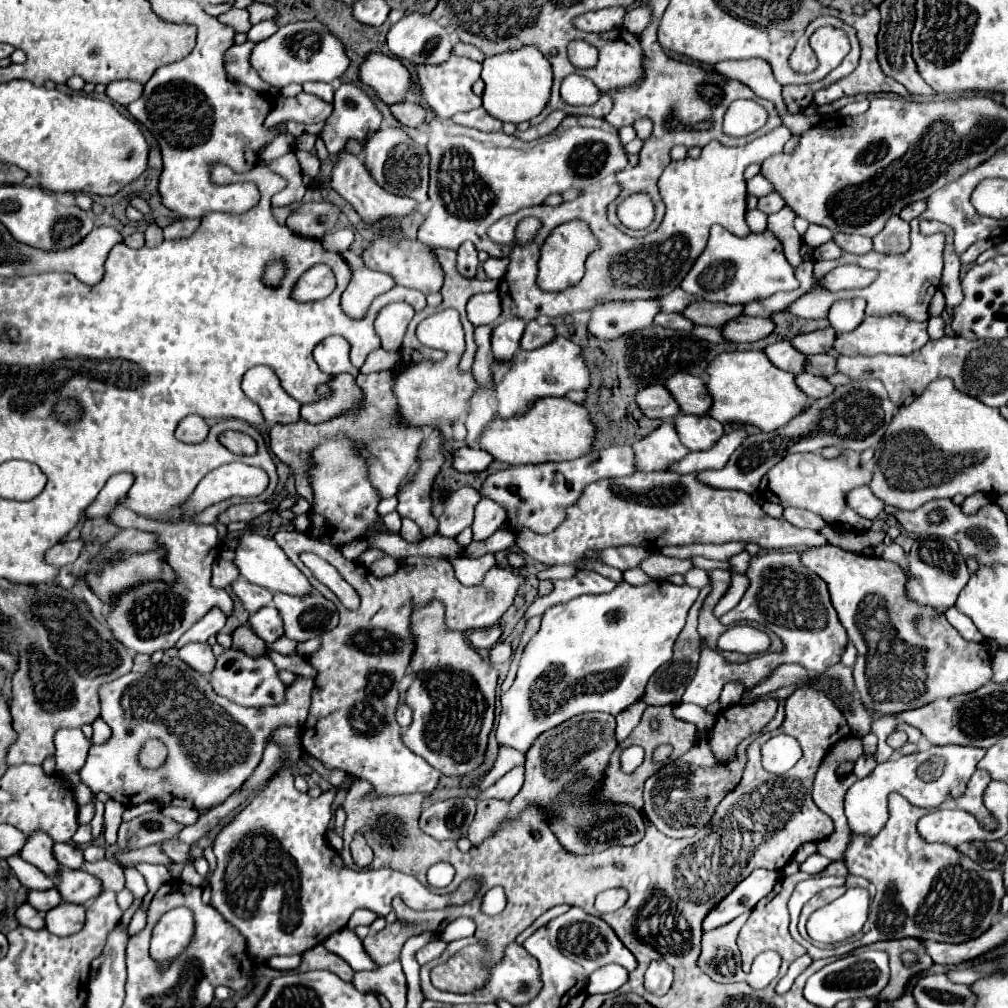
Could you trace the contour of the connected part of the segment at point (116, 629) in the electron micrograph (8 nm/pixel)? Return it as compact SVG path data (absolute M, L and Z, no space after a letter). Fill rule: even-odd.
M114 508L108 512L108 522L118 528L136 528L142 532L158 534L158 548L166 550L164 560L174 570L176 580L148 580L140 586L128 588L116 596L114 604L104 614L106 624L110 626L114 638L122 642L134 654L154 654L156 650L174 648L178 638L192 628L212 606L218 606L224 614L232 612L232 598L228 592L212 588L212 564L220 554L220 540L214 526L196 526L192 522L182 522L180 526L164 526L148 518L132 514L128 508Z

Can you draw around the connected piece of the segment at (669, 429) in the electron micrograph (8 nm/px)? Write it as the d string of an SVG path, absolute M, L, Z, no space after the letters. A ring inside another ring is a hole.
M664 420L652 434L632 444L638 458L638 470L654 472L666 470L668 464L684 458L688 448L680 442L672 420Z

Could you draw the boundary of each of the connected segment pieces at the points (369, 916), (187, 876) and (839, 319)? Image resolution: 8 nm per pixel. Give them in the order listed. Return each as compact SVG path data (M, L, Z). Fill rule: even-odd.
M358 908L358 910L352 914L352 918L350 918L350 922L348 922L348 928L356 928L356 926L360 926L360 924L370 926L376 918L378 918L376 912L372 912L372 910L368 910L368 908Z
M186 866L184 872L182 872L182 876L180 876L180 880L188 882L190 886L200 886L200 888L204 888L204 878L194 870L194 866Z
M856 298L856 300L836 300L830 306L830 312L828 312L830 326L836 332L852 332L862 322L864 308L866 308L866 302L862 298Z

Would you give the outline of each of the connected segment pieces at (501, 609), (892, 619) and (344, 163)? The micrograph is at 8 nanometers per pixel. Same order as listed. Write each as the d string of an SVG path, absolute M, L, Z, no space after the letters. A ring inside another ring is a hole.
M282 528L276 532L274 540L278 542L278 546L286 552L286 556L296 564L296 568L310 580L312 588L316 592L320 592L322 584L312 576L312 572L302 564L300 554L302 552L312 552L320 558L324 558L326 562L330 562L340 576L358 592L360 596L360 608L358 610L346 610L338 598L332 592L320 592L322 596L326 596L328 600L332 600L338 608L340 614L340 622L334 630L324 632L322 634L322 644L320 648L310 654L306 660L308 664L318 672L314 678L314 690L312 690L312 706L310 706L310 716L304 724L302 730L302 746L304 750L318 758L320 762L324 762L330 768L338 768L344 770L346 774L350 774L352 778L366 778L368 782L374 784L374 788L382 794L412 794L412 792L432 792L438 784L440 774L436 774L436 770L432 770L432 766L420 758L418 754L414 754L412 750L408 750L402 740L400 740L400 726L394 720L394 712L396 712L396 704L398 704L398 688L396 684L402 680L402 676L408 670L408 662L414 650L414 640L412 634L408 630L410 626L410 612L414 610L414 606L422 606L430 600L442 600L446 604L446 626L450 626L452 630L460 630L460 632L468 632L468 630L478 630L478 628L490 628L494 626L502 614L512 606L518 588L524 584L524 576L520 570L512 570L512 568L500 568L494 566L486 572L484 580L480 586L462 586L458 582L458 578L454 576L454 568L446 558L432 558L432 556L408 556L400 562L398 570L390 576L374 576L372 572L368 572L364 566L360 566L358 562L348 562L342 558L340 548L322 544L312 540L308 534L296 532L292 528Z
M826 544L820 548L810 548L802 554L804 564L820 574L828 582L828 590L832 596L832 604L838 612L842 626L848 632L848 638L858 650L856 664L854 664L854 684L860 702L872 714L880 718L872 722L872 732L878 736L877 751L874 754L876 762L886 762L893 754L893 749L886 743L896 725L896 714L920 708L936 698L950 698L954 694L968 694L976 688L984 686L992 678L990 670L990 654L982 648L982 644L966 642L956 628L950 626L946 616L936 616L932 610L924 610L924 606L916 606L904 598L904 584L906 574L896 562L888 562L876 556L864 556L846 552L838 546Z
M340 152L334 156L334 168L332 168L332 190L336 190L344 200L348 200L356 212L366 220L366 222L376 222L380 218L386 216L404 216L416 210L416 202L412 198L402 198L402 196L394 196L390 192L386 192L384 188L380 188L374 178L368 174L368 170L364 168L362 158L358 160L358 156L348 154L348 152Z

